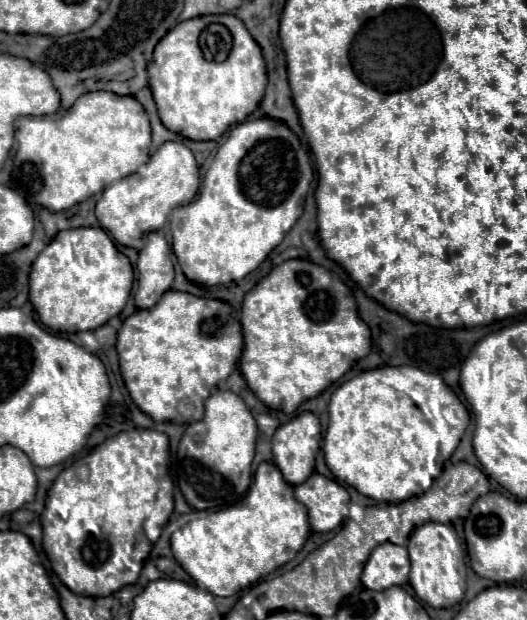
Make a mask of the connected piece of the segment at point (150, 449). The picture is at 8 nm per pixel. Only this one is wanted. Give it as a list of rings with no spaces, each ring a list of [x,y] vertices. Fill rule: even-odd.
[[[135,428],[97,444],[53,482],[41,514],[43,548],[63,584],[81,596],[111,596],[139,578],[141,566],[173,512],[173,482],[167,472],[169,440],[163,432]]]

